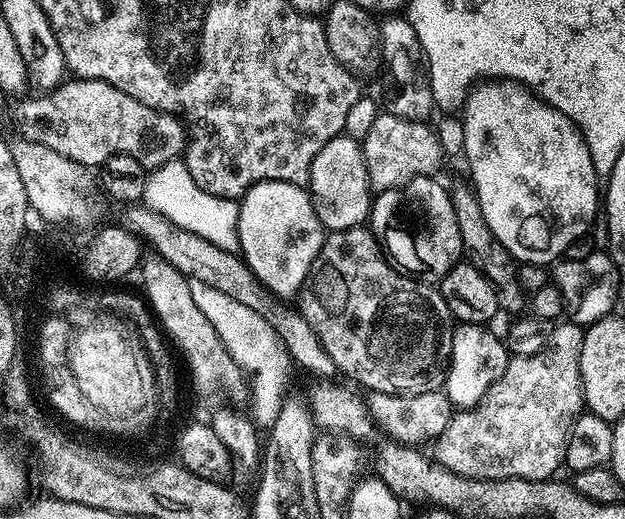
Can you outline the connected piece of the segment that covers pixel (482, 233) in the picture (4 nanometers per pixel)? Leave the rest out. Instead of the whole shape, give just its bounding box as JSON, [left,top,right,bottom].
[450,182,525,313]

